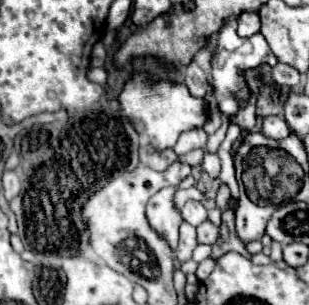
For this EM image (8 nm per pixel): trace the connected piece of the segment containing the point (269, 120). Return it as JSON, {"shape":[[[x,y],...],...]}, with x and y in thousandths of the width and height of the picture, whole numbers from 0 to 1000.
{"shape":[[[858,384],[851,390],[851,443],[877,456],[922,456],[935,443],[935,416],[909,384]]]}

